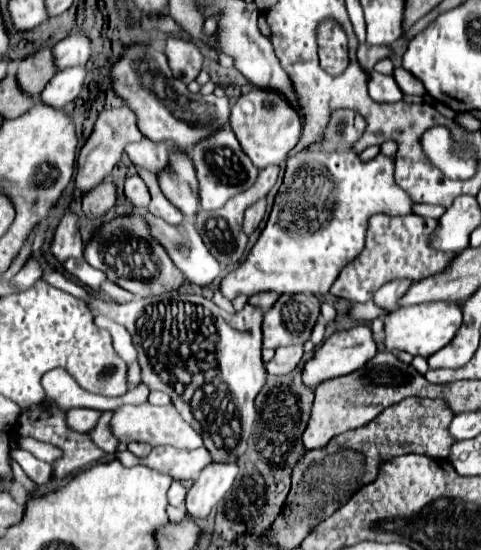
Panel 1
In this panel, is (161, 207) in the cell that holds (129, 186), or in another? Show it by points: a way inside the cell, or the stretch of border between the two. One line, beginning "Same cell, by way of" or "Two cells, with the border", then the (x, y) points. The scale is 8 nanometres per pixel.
Two cells, with the border (134, 173), (137, 173), (146, 182), (146, 185), (148, 186), (151, 195), (151, 201), (149, 204), (148, 211)

